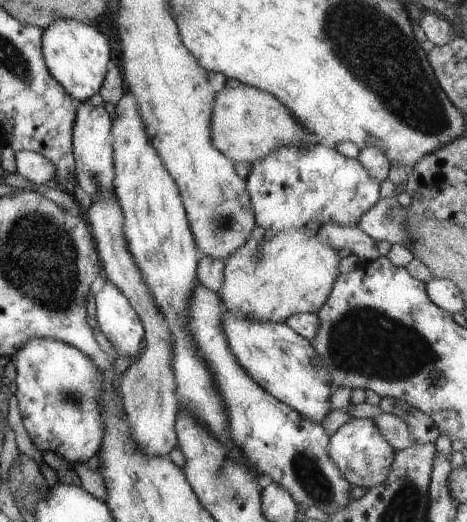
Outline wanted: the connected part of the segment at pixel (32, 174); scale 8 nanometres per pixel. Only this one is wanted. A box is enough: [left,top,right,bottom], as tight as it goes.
[16,151,56,185]

